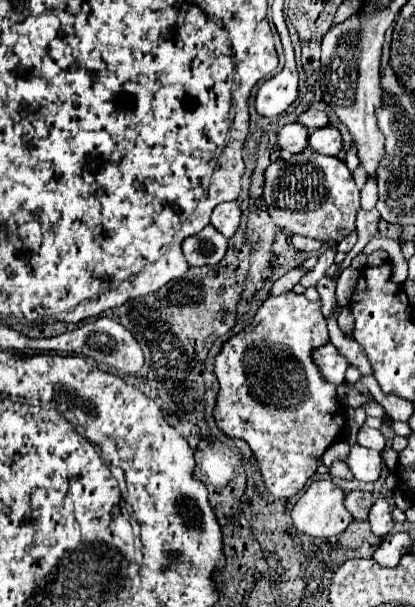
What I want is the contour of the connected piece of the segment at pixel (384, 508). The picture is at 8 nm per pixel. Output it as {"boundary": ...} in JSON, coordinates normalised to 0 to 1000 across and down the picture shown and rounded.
{"boundary":[[[913,820],[899,830],[899,837],[889,843],[889,867],[908,886],[928,886],[942,876],[947,853],[942,853],[942,834],[933,824]]]}

